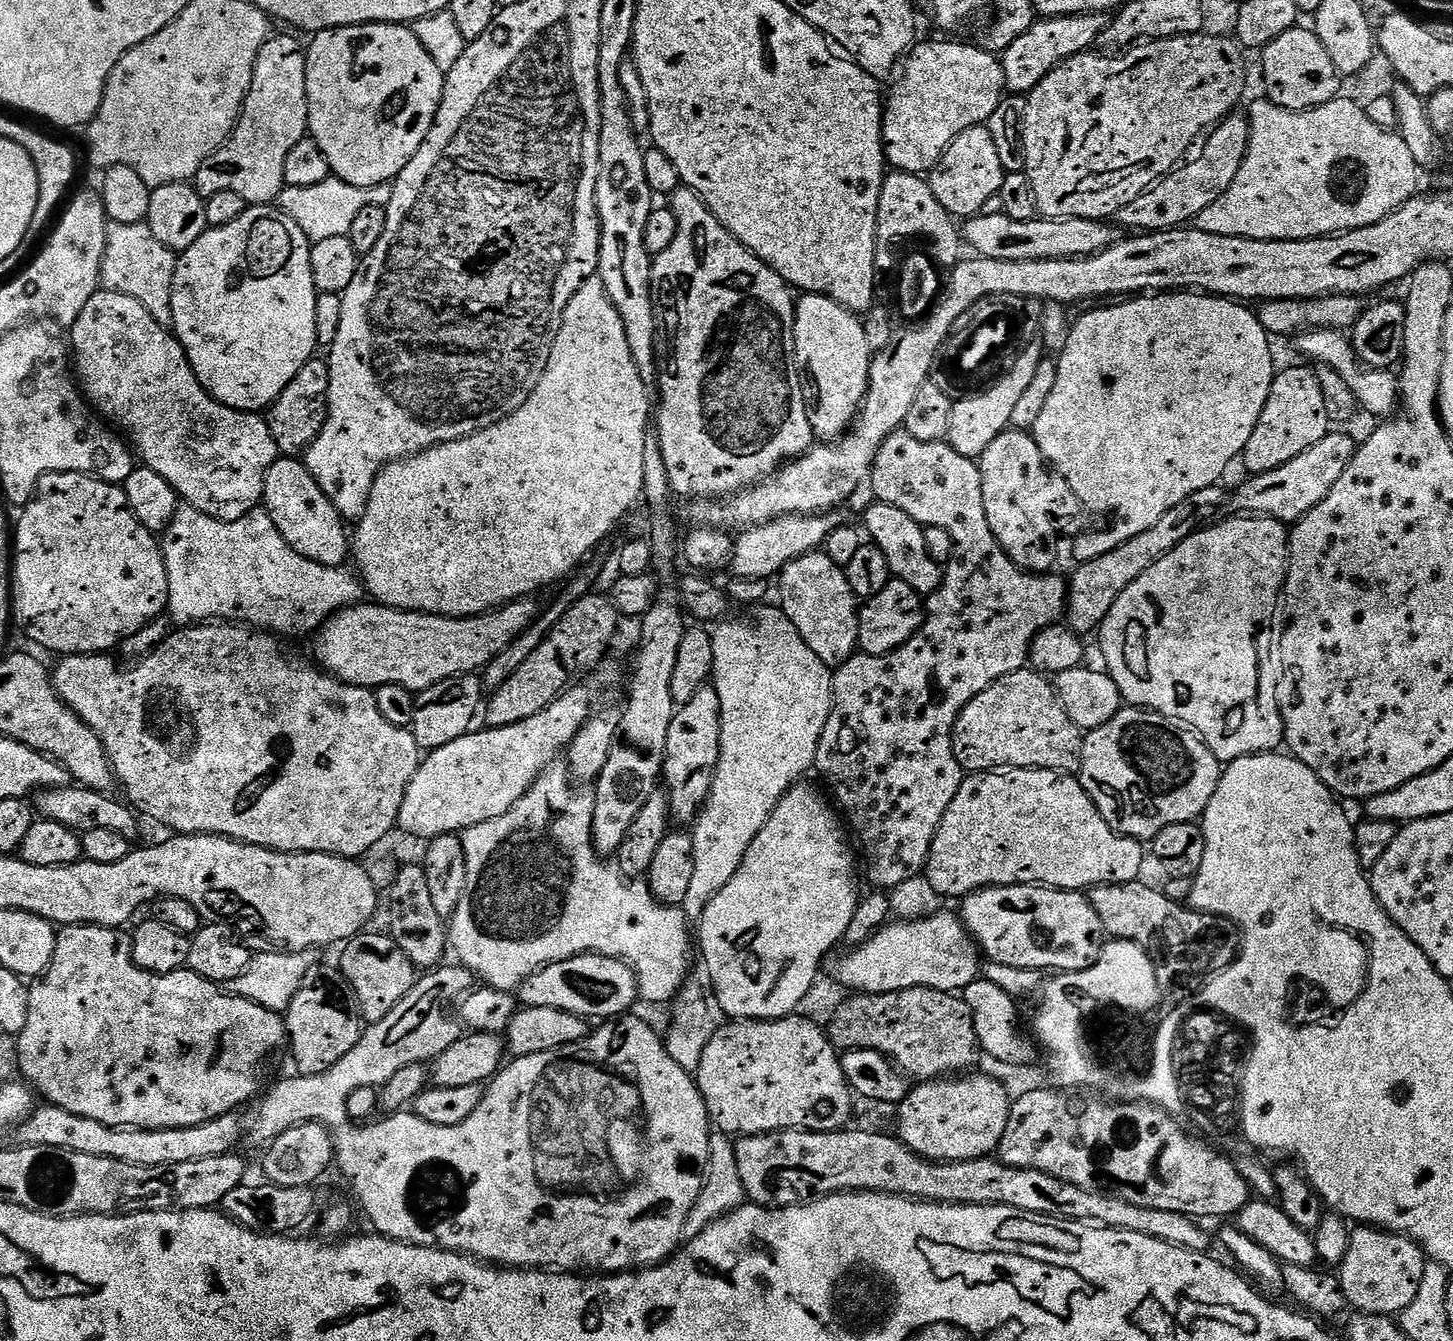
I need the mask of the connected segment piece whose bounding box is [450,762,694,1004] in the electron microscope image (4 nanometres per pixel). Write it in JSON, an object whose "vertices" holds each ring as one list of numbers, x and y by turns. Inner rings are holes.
{"vertices":[[560,762,553,763,542,775,536,779,534,786,527,794,520,799,512,809,502,818,494,818,490,822,482,822,478,826,468,828,462,833,464,849,466,850,466,862,468,863,468,873,466,874,466,890,462,902,458,902,458,910,453,914,450,921,450,944,456,948,455,959,463,967,468,968,473,977,482,979,486,982,487,987,497,988,512,992,519,989,528,977,533,976,540,968,548,964,557,964,566,958,581,956,584,952,597,952,599,956,609,956,615,960,626,962,634,971,636,979,640,986,640,996,648,999,652,1004,664,1004,675,1001,680,994,685,982,690,979,692,968,692,952,694,956,694,936,688,933,690,921,684,914,683,907,665,906,659,904,654,898,651,889,647,883,640,878,628,879,620,871,615,863,609,862,601,856,596,850,592,841,592,827,594,826,594,804,596,797,591,791,583,792,580,788,572,788,574,785,573,777,569,769]]}

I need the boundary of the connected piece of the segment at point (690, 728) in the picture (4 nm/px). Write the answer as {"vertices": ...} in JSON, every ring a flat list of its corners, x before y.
{"vertices":[[706,686,690,698,690,702,677,707,670,722,670,735,666,738,663,787,668,793,672,815,677,821,695,821,699,811,708,800,722,742,722,702,714,686]]}

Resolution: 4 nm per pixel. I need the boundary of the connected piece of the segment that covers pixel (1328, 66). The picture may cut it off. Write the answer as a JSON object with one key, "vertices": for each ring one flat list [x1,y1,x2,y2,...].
{"vertices":[[1297,26,1291,28,1286,34,1274,38,1274,42,1270,42,1263,48,1262,56,1264,56,1264,88,1268,91,1265,93,1267,99,1279,108,1285,108,1291,112,1305,112,1307,108,1317,108,1341,95,1340,71,1334,66,1334,62,1330,62,1330,54,1326,54,1326,46,1322,46,1322,42,1311,27]]}

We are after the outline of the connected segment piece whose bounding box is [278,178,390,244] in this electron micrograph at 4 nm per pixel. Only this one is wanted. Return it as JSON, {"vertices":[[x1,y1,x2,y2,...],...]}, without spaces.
{"vertices":[[330,178,326,182,318,182,318,186,286,186,280,191,278,207,290,222,295,222,298,230,306,234,306,238,312,243,322,242,322,238,338,238,347,236,350,225,366,206,371,204,384,204,390,195,388,184,379,184,363,188,362,186,350,186,350,182]]}

